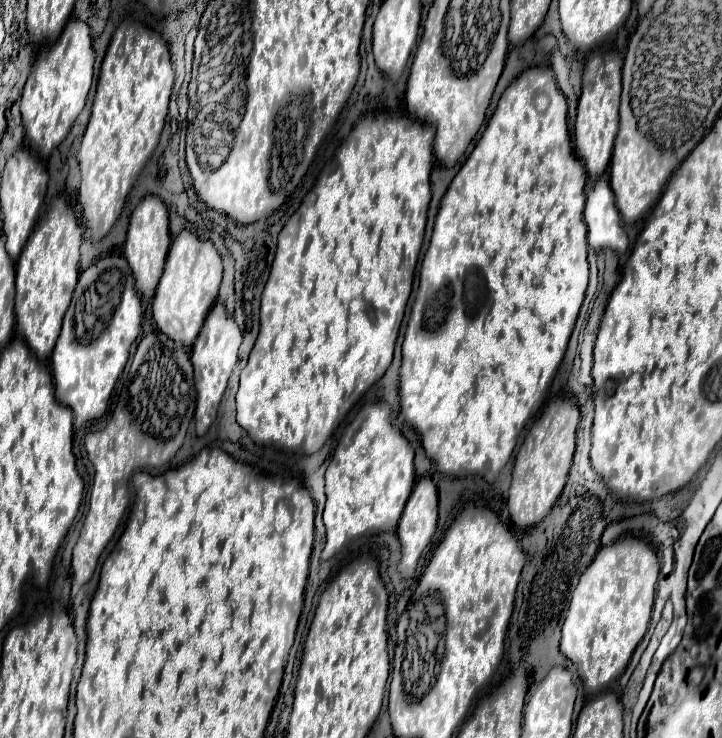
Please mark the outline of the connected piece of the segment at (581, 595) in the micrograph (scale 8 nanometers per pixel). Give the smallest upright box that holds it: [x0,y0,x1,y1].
[560,536,660,690]

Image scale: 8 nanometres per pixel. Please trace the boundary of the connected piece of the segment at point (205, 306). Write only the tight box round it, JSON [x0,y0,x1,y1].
[152,230,222,348]

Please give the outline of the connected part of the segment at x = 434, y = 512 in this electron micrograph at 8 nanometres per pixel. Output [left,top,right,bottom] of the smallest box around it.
[398,476,438,578]

